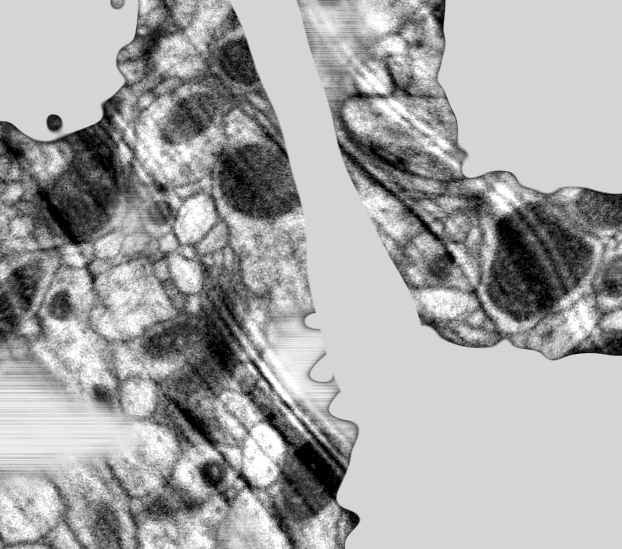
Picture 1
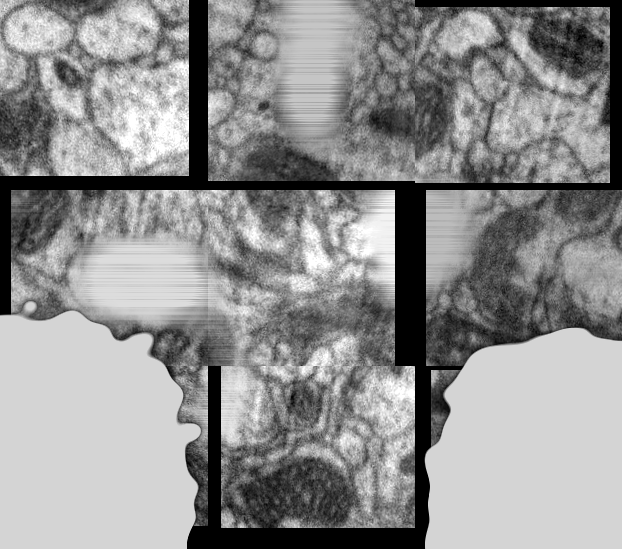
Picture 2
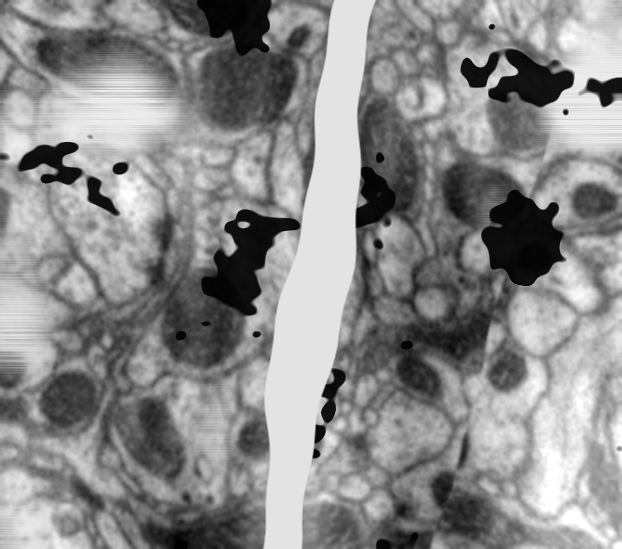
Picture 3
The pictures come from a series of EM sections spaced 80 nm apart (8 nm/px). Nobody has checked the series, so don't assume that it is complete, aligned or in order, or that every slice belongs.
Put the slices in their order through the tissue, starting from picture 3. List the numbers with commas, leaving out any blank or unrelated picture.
3, 1, 2

